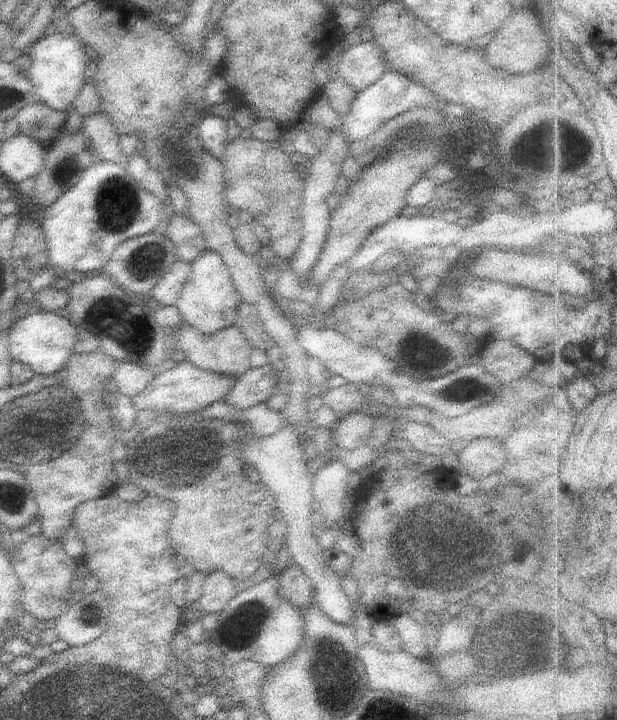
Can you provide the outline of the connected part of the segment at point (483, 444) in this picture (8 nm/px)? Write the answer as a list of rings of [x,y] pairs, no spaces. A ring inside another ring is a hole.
[[[477,438],[457,454],[463,466],[459,472],[467,472],[471,478],[480,482],[492,472],[499,472],[505,450],[497,438]]]

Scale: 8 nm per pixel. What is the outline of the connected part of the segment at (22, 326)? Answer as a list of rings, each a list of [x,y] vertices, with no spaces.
[[[49,311],[28,312],[27,316],[21,317],[9,328],[7,344],[10,359],[29,366],[35,374],[51,376],[59,372],[69,360],[69,356],[74,353],[77,334],[77,329],[67,318]]]

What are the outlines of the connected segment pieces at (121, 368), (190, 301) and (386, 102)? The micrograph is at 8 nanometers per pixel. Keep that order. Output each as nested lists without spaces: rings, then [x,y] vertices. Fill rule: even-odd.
[[[120,362],[112,374],[112,381],[118,392],[128,400],[143,390],[151,379],[151,372],[147,370],[147,366],[135,362]]]
[[[206,250],[193,258],[189,268],[187,282],[177,298],[175,306],[180,317],[193,328],[197,328],[203,334],[213,334],[221,330],[223,326],[227,327],[234,324],[237,314],[237,308],[241,304],[241,298],[234,287],[231,275],[223,260],[211,250]]]
[[[389,70],[382,74],[381,78],[378,78],[373,84],[356,93],[349,112],[340,119],[340,128],[344,141],[349,144],[357,142],[357,140],[365,140],[369,134],[373,134],[387,120],[395,118],[401,112],[407,110],[416,111],[420,107],[430,107],[449,120],[456,120],[457,118],[466,120],[468,118],[467,110],[461,105],[445,102],[435,96],[431,90],[427,90],[423,84],[419,84],[419,81],[415,81],[403,73]]]

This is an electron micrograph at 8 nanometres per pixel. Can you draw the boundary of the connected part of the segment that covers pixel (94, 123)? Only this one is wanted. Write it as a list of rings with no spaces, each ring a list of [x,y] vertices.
[[[98,112],[84,116],[82,121],[82,130],[91,142],[97,160],[108,161],[127,169],[129,158],[120,150],[119,136],[110,119],[104,113]]]

